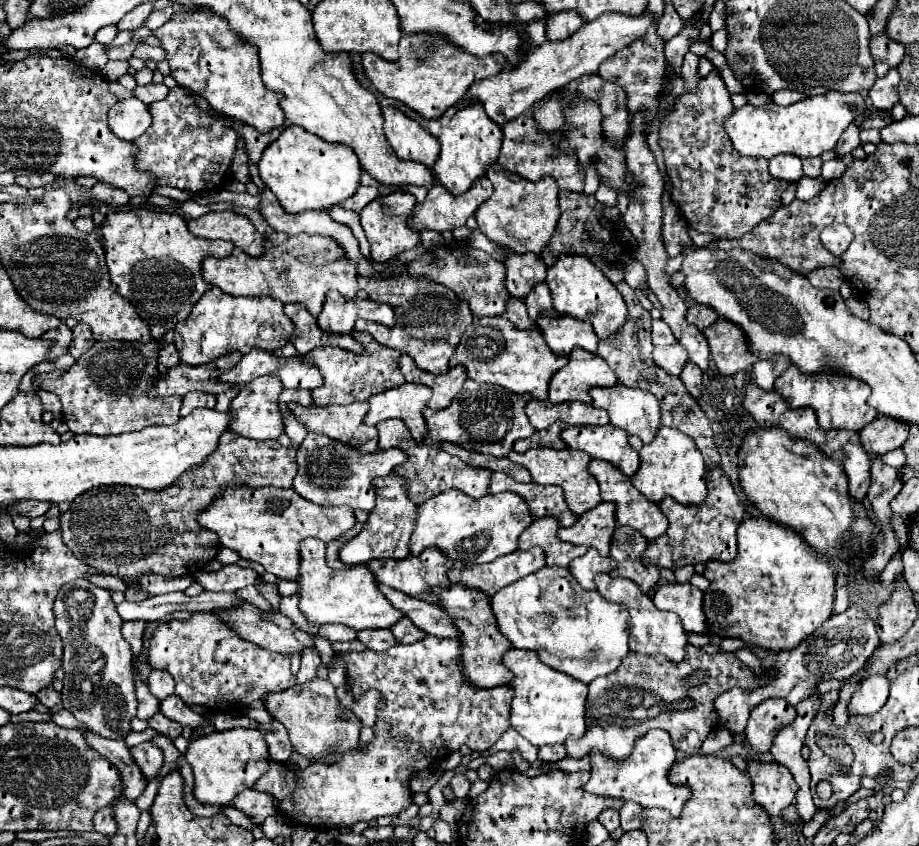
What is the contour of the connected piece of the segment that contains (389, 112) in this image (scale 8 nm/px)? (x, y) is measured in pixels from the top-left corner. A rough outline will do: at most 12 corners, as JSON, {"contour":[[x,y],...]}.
{"contour":[[382,108],[394,152],[432,168],[440,146],[416,120]]}

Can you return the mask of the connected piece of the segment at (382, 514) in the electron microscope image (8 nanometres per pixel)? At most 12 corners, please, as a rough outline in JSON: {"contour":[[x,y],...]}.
{"contour":[[376,478],[376,508],[342,550],[346,566],[402,560],[416,528],[408,480]]}

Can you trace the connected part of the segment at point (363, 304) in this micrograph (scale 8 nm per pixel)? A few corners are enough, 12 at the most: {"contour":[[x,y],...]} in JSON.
{"contour":[[332,290],[318,326],[348,334],[358,318],[396,326],[392,306]]}

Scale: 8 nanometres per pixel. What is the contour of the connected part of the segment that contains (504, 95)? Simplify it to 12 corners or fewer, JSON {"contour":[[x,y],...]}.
{"contour":[[602,14],[474,82],[504,124],[640,38],[650,14]]}

